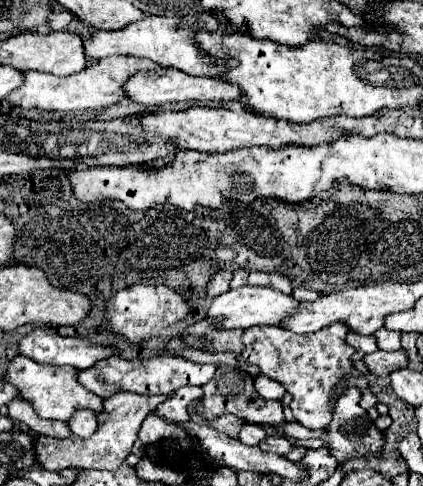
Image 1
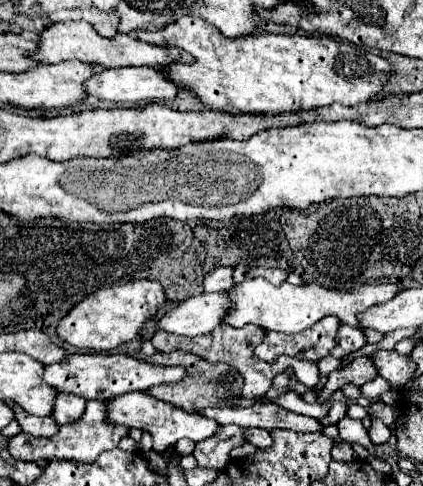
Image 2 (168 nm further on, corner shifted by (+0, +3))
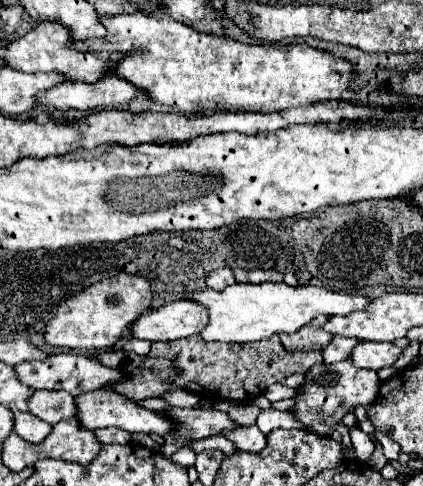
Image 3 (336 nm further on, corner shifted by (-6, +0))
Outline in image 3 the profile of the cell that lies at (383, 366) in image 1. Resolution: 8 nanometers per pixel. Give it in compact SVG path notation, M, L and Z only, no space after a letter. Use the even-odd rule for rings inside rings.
M351 360L335 364L317 364L307 372L307 384L297 390L297 420L307 424L313 432L327 436L333 426L343 418L345 412L353 410L359 404L371 404L379 394L379 376L373 370L355 368Z

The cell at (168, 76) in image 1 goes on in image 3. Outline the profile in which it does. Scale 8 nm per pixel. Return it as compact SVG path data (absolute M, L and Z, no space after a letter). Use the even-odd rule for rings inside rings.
M107 74L103 80L95 84L63 82L43 92L39 96L39 104L57 110L95 110L99 106L113 108L119 104L127 104L137 96L143 96L143 92L139 92L135 84L129 84L129 80L121 80L115 74Z

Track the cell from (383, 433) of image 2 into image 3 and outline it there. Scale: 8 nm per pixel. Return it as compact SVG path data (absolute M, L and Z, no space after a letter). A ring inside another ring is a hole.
M375 438L375 452L373 452L373 456L371 456L371 460L369 460L369 466L373 468L373 470L381 470L385 464L387 464L387 458L385 458L385 454L383 454L383 446L381 446L381 442Z

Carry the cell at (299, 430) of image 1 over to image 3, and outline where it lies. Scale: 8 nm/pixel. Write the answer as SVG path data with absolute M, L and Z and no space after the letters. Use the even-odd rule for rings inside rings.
M171 408L165 414L173 416L179 422L179 428L171 436L167 436L167 442L161 446L161 454L165 454L169 460L177 450L193 440L217 436L225 430L239 428L239 424L233 422L227 412L215 408Z

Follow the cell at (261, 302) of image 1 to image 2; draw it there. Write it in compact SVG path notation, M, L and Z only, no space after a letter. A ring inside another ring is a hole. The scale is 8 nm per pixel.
M225 291L221 293L199 293L183 303L179 303L169 313L157 319L157 329L173 335L197 337L221 323L221 313L225 307Z

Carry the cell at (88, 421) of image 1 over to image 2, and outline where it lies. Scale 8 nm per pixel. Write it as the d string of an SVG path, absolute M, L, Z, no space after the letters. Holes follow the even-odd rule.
M57 393L51 419L55 419L59 425L77 421L77 417L81 417L81 413L85 411L85 403L87 401L81 401L81 397L73 397L73 393Z

